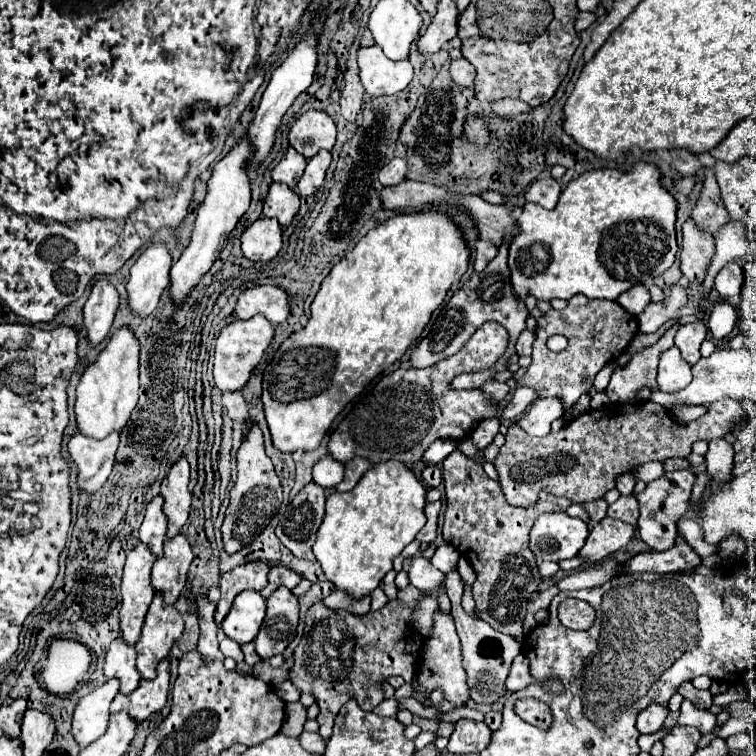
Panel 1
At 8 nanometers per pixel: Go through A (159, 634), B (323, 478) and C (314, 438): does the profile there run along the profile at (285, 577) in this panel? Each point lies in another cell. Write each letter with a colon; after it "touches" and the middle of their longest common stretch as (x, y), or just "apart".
A: apart
B: apart
C: apart

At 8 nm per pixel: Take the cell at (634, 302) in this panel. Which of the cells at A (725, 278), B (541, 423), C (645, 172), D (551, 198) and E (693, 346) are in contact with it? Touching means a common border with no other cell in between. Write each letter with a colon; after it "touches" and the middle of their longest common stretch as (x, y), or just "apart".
A: apart
B: apart
C: touches (630, 288)
D: apart
E: apart

